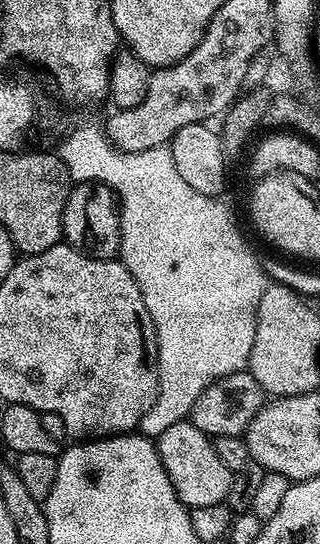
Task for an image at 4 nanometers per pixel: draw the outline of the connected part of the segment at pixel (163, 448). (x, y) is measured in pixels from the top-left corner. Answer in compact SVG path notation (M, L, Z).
M186 418L175 422L175 426L168 427L155 438L155 443L163 470L167 470L167 478L171 478L171 486L186 508L215 506L228 501L234 472L223 466L219 454L215 454L213 440L196 428L192 420Z

